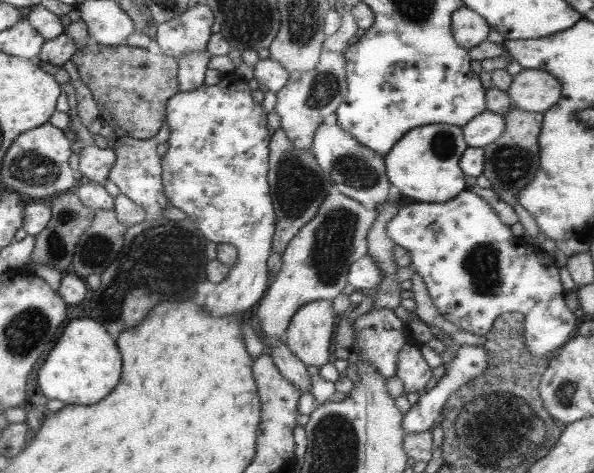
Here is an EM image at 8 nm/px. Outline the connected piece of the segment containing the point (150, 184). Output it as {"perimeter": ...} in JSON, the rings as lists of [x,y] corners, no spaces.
{"perimeter":[[[165,123],[156,136],[148,140],[140,140],[128,135],[117,137],[113,147],[115,161],[108,175],[108,179],[118,186],[122,194],[125,194],[130,200],[141,206],[148,216],[156,219],[162,217],[161,212],[169,206],[162,186],[161,157],[156,151],[158,144],[165,143],[167,138],[167,123]]]}

